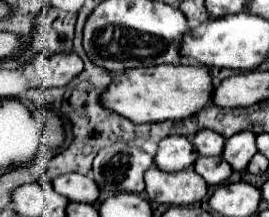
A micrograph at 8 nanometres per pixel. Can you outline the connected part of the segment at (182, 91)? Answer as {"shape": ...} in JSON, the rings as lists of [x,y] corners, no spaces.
{"shape":[[[155,65],[117,73],[105,93],[101,93],[101,103],[133,123],[181,121],[205,107],[209,89],[213,89],[213,83],[209,69],[203,65]]]}

